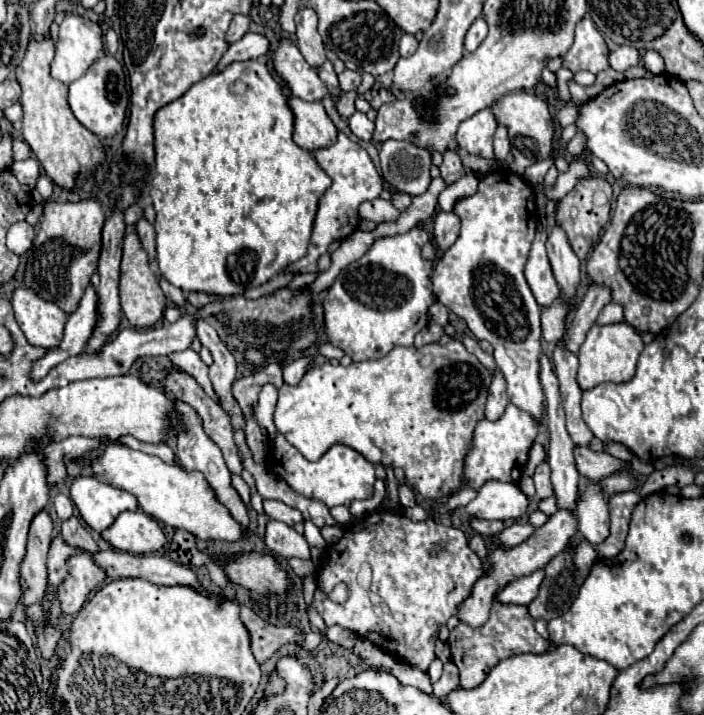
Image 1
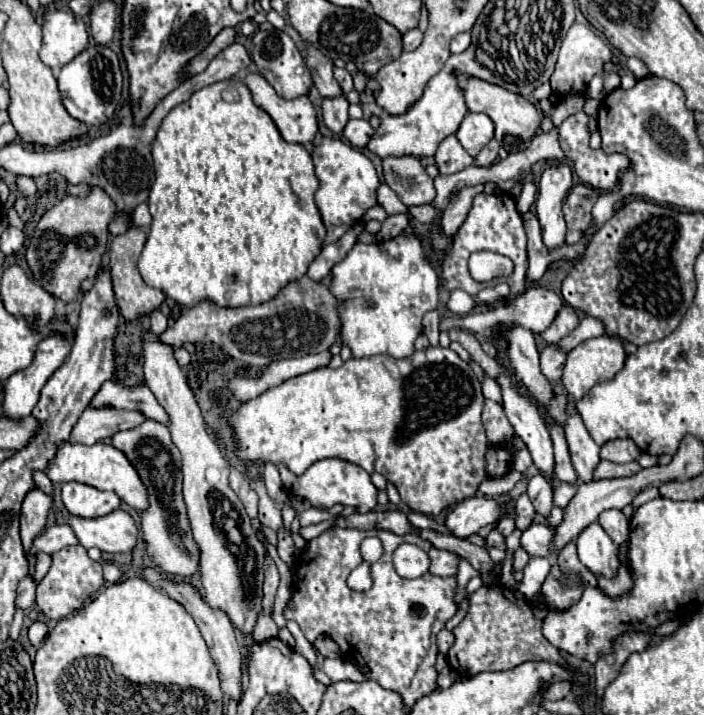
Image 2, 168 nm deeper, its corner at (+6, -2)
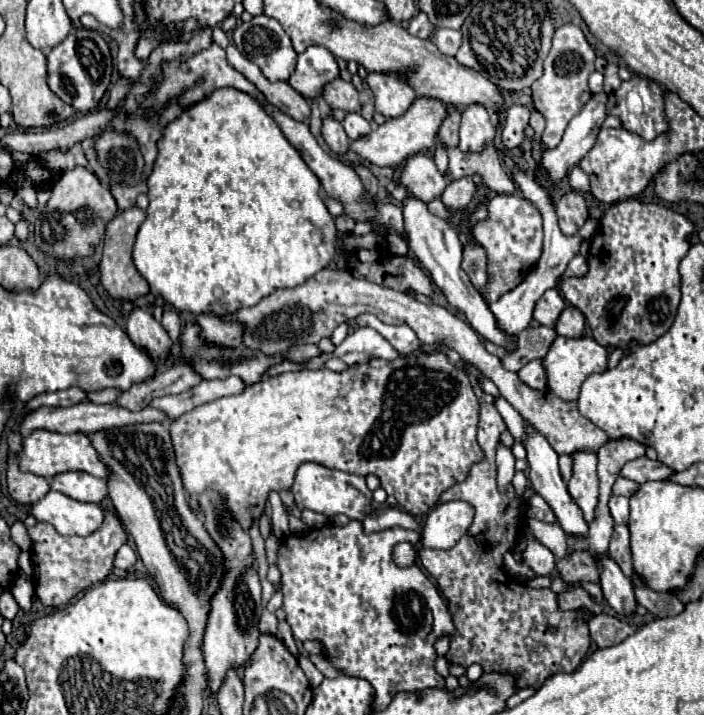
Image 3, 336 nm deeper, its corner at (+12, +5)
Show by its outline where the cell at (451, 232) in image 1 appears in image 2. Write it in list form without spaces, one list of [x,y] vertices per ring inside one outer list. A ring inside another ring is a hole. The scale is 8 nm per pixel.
[[[464,187],[450,199],[448,207],[442,211],[442,217],[440,217],[440,229],[446,237],[452,237],[460,229],[460,225],[464,223],[472,207],[472,199],[476,193],[478,193],[476,187]]]

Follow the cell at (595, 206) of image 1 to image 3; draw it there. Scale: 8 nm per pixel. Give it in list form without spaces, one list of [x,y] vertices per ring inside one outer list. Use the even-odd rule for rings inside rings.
[[[574,190],[560,198],[560,202],[556,204],[556,212],[558,212],[558,220],[560,220],[560,230],[566,236],[576,234],[578,228],[588,218],[586,200],[584,200],[584,196],[580,192],[574,192]]]

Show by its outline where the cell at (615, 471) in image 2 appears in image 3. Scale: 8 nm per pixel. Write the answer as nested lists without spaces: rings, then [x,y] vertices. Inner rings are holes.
[[[646,456],[628,462],[620,472],[620,476],[630,478],[630,480],[634,480],[638,484],[644,484],[648,480],[668,480],[672,474],[674,474],[672,468],[668,468],[666,464],[660,464],[658,460],[654,462],[654,460],[646,458]]]

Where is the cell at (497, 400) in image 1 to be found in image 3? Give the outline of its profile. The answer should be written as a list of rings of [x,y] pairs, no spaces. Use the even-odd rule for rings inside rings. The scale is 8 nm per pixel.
[[[494,404],[480,406],[478,424],[478,444],[484,452],[482,460],[476,462],[464,482],[448,488],[440,502],[464,500],[474,508],[474,522],[462,540],[450,550],[420,550],[420,562],[426,566],[428,574],[438,582],[450,616],[456,624],[456,634],[450,640],[450,650],[446,660],[450,664],[460,664],[468,668],[470,664],[480,664],[484,672],[502,672],[516,678],[516,688],[538,690],[544,680],[556,672],[574,672],[590,648],[588,622],[578,610],[562,612],[558,608],[558,594],[550,588],[534,590],[522,586],[522,590],[512,590],[514,580],[506,574],[504,554],[514,550],[516,540],[524,534],[526,514],[522,510],[522,500],[514,492],[512,484],[502,494],[496,484],[496,444],[506,424]]]

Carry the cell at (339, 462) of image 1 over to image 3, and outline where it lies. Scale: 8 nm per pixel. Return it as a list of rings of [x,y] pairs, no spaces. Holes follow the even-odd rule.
[[[308,462],[302,464],[296,472],[296,480],[292,486],[292,494],[296,498],[296,506],[300,510],[312,510],[324,516],[346,514],[352,520],[364,520],[366,514],[372,512],[372,492],[366,486],[366,480],[356,474],[330,470],[320,464]]]

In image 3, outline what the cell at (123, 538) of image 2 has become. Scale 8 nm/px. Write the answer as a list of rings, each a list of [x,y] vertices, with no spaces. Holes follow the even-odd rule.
[[[50,490],[44,498],[34,502],[30,514],[38,522],[52,524],[64,536],[88,536],[98,530],[104,520],[100,504],[78,502],[56,490]]]

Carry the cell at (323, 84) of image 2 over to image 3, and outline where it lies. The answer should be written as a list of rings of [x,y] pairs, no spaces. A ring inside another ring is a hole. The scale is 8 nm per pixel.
[[[336,78],[324,86],[324,100],[332,110],[340,108],[344,112],[360,112],[358,90],[352,86],[352,82],[344,82],[342,78]]]

